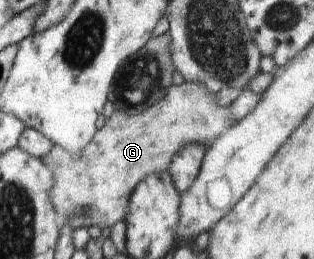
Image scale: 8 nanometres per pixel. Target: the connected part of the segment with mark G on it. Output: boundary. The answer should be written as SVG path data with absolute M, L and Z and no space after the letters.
M184 82L180 86L172 85L162 99L136 115L115 110L105 119L103 128L97 130L91 142L76 155L67 152L59 145L53 145L40 159L52 170L54 176L50 199L56 212L56 225L59 229L67 225L72 229L99 226L107 232L115 223L123 221L126 217L131 193L139 182L150 174L167 171L172 158L182 146L191 143L203 143L209 146L210 142L216 136L223 134L231 124L233 123L229 109L217 106L216 95L209 92L206 86Z

